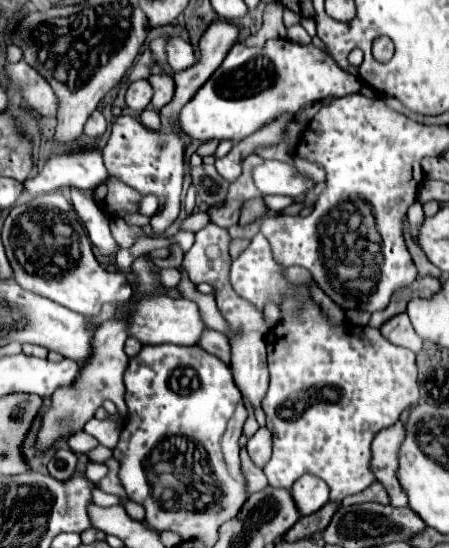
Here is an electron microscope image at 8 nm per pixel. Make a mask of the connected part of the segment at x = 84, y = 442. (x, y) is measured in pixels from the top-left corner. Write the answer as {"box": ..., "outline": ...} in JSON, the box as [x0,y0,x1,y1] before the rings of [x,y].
{"box":[67,430,99,454],"outline":[[[83,430],[72,435],[67,440],[67,443],[73,452],[77,454],[87,454],[90,451],[89,448],[95,448],[99,444],[94,437],[89,436],[89,434]]]}

